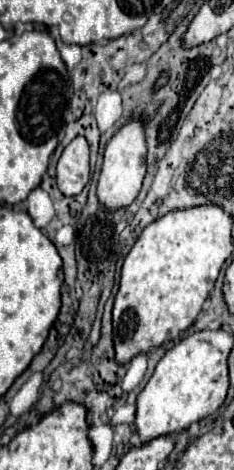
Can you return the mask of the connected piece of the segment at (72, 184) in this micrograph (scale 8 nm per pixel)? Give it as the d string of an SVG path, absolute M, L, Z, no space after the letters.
M75 137L63 151L57 163L57 185L63 195L79 195L89 181L89 145L85 137Z

